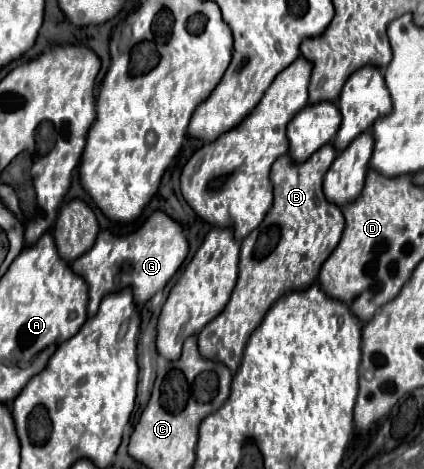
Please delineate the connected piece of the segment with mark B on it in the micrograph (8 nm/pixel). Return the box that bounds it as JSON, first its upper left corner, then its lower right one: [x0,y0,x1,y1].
[197,144,345,372]

